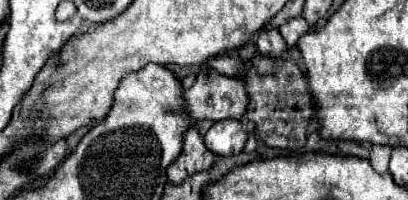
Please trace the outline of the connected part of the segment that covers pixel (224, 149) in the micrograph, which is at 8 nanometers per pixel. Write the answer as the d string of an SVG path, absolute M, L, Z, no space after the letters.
M223 119L215 121L213 127L205 133L205 147L219 157L231 157L243 151L245 139L247 133L243 131L243 125L239 121Z

